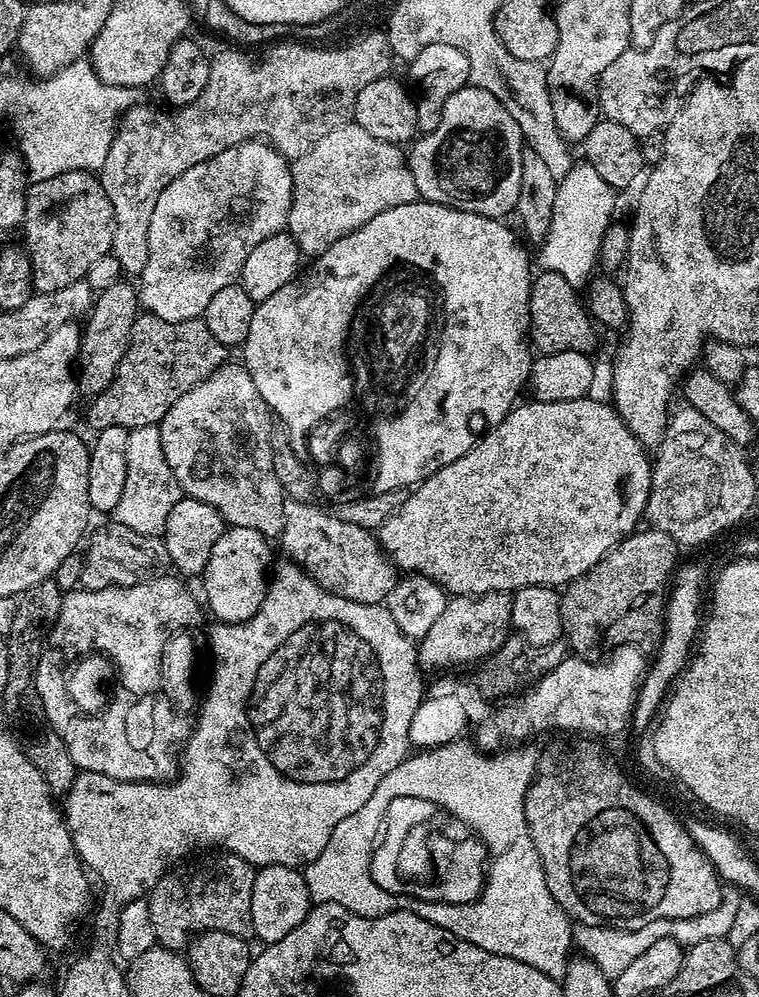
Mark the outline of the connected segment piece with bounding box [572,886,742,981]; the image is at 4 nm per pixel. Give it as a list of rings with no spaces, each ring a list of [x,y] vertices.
[[[728,886],[721,891],[718,906],[712,912],[689,920],[677,920],[675,924],[670,920],[655,920],[646,926],[638,926],[638,930],[613,928],[607,924],[576,922],[572,925],[572,942],[577,949],[580,948],[579,951],[583,955],[594,962],[594,966],[598,966],[598,970],[602,970],[602,974],[606,974],[608,979],[613,981],[618,978],[618,974],[622,974],[622,970],[626,970],[626,966],[630,966],[630,962],[634,962],[634,958],[638,958],[638,954],[646,954],[646,950],[654,946],[654,942],[669,939],[673,935],[672,928],[680,931],[678,939],[684,946],[691,946],[703,940],[725,939],[729,935],[727,932],[735,926],[736,919],[740,916],[740,898],[742,898],[741,890]]]

